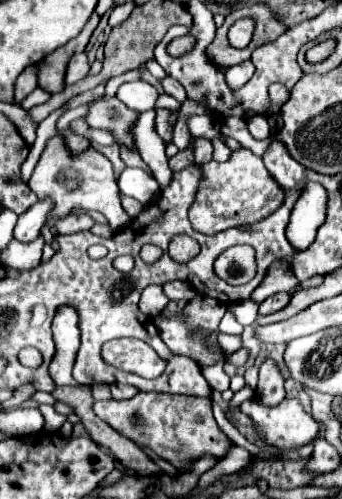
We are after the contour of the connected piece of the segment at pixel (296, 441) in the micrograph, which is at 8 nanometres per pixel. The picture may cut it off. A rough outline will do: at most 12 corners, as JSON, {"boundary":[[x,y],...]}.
{"boundary":[[297,398],[239,410],[281,450],[309,444],[319,424]]}

